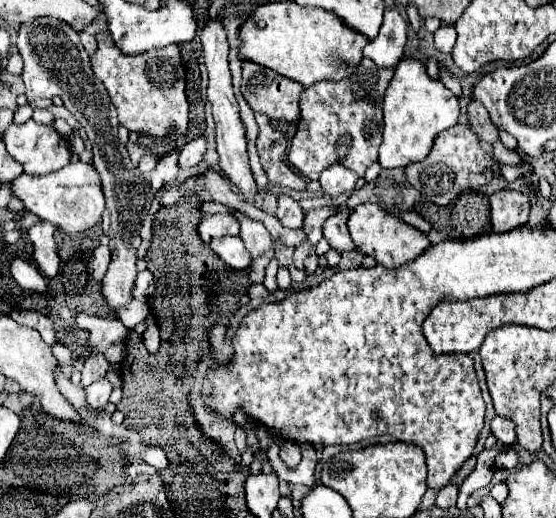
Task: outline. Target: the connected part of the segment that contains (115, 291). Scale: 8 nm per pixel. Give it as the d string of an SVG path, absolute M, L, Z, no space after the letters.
M39 18L31 20L27 24L21 24L17 34L17 50L23 58L23 82L27 88L29 102L35 102L39 98L55 98L61 96L65 108L75 116L75 120L85 128L89 142L93 146L93 166L99 172L101 188L105 196L105 212L101 218L103 234L109 236L109 248L111 248L111 264L103 278L103 296L105 302L111 306L111 310L119 310L127 302L133 300L131 290L137 276L137 248L141 244L139 230L143 226L143 218L149 210L149 204L157 190L165 184L177 178L177 158L179 154L167 154L161 158L151 174L135 172L133 162L129 160L125 144L117 138L117 110L109 100L107 90L103 88L101 80L93 74L89 64L89 54L85 52L79 34L59 20L51 18Z

